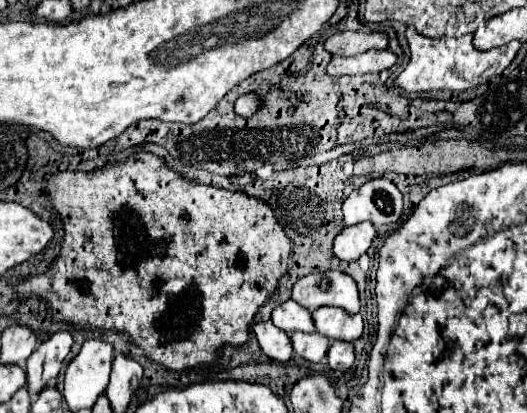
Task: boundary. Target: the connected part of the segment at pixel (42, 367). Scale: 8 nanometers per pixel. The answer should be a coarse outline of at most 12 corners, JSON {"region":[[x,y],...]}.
{"region":[[59,331],[27,359],[37,397],[55,381],[73,337]]}

